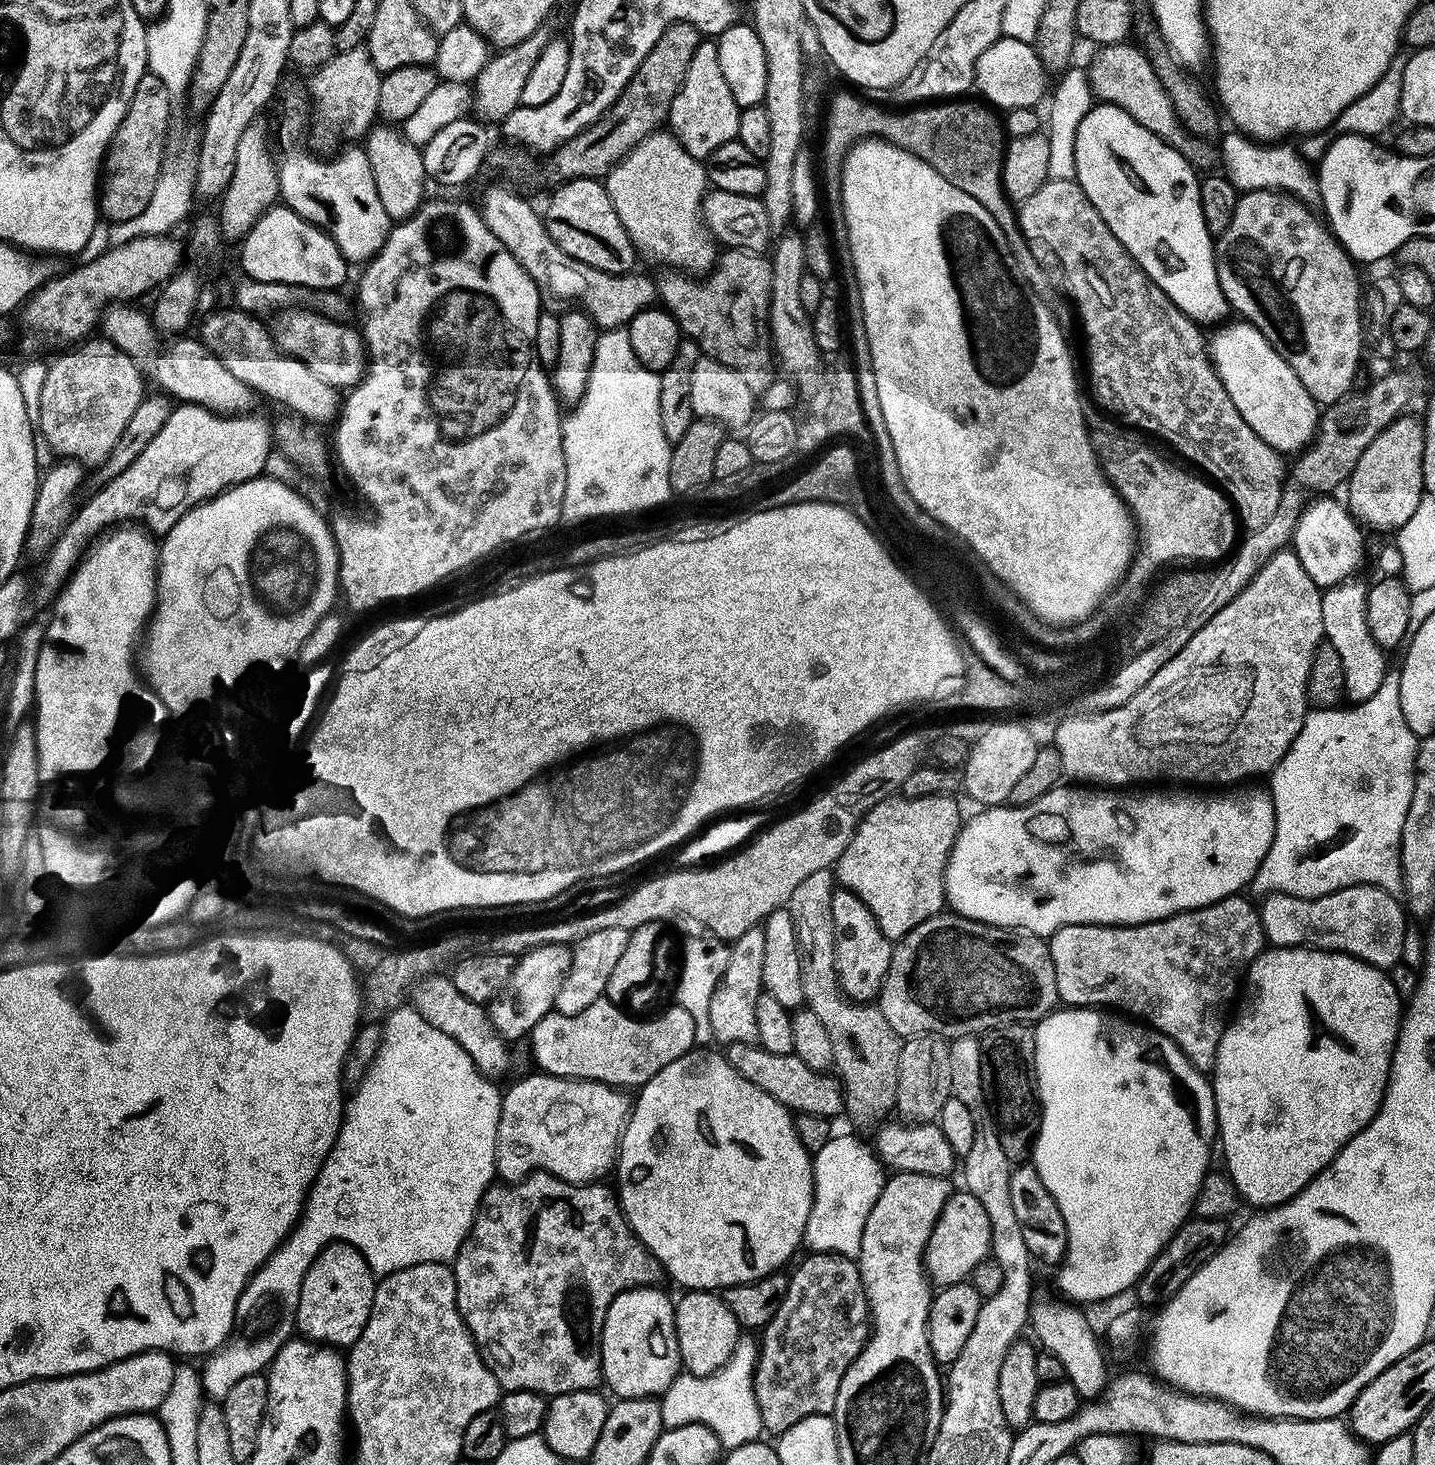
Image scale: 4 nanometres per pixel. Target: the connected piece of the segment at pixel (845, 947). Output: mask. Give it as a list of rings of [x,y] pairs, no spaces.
[[[838,888],[831,902],[834,919],[836,969],[845,995],[859,1003],[869,1003],[879,997],[889,972],[893,943],[885,938],[869,907],[848,889]]]

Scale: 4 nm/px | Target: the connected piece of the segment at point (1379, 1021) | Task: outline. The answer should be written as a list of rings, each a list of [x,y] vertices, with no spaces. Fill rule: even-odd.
[[[1265,947],[1246,973],[1246,983],[1242,988],[1244,1004],[1240,1008],[1240,1017],[1233,1019],[1225,1027],[1216,1066],[1210,1076],[1212,1096],[1216,1100],[1216,1127],[1218,1129],[1218,1148],[1224,1151],[1226,1174],[1234,1182],[1241,1201],[1245,1205],[1253,1204],[1253,1209],[1267,1210],[1277,1208],[1288,1200],[1294,1199],[1307,1184],[1330,1163],[1335,1156],[1376,1117],[1384,1091],[1388,1085],[1388,1072],[1392,1069],[1392,1055],[1396,1039],[1400,1033],[1402,1019],[1402,1000],[1396,984],[1389,973],[1364,960],[1354,958],[1345,952],[1324,952],[1320,948],[1274,948]]]

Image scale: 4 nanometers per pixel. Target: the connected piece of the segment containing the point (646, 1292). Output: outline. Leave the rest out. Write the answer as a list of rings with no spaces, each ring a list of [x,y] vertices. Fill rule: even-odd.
[[[659,1287],[631,1288],[606,1310],[606,1322],[600,1335],[602,1380],[616,1398],[642,1399],[659,1397],[676,1381],[681,1371],[676,1337],[676,1310],[673,1297],[659,1292]]]

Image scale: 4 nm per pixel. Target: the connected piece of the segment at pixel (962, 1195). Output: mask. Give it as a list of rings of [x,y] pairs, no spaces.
[[[966,1190],[953,1191],[924,1248],[924,1270],[929,1281],[940,1290],[967,1281],[975,1267],[989,1259],[991,1251],[990,1218],[986,1218],[982,1202]]]

